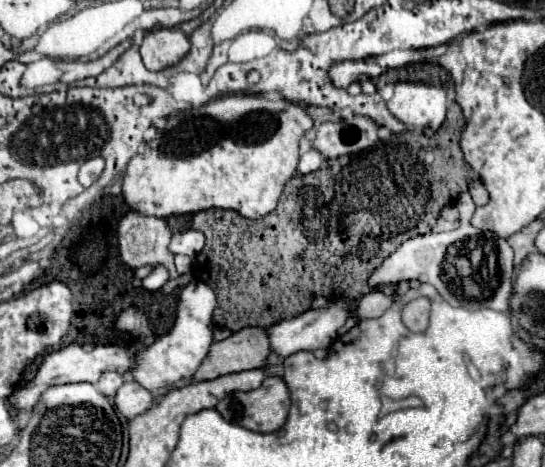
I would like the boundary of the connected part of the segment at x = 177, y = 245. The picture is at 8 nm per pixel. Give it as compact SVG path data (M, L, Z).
M184 230L180 234L172 236L170 242L170 250L174 254L188 254L188 256L196 256L200 250L204 248L204 234L200 230Z

